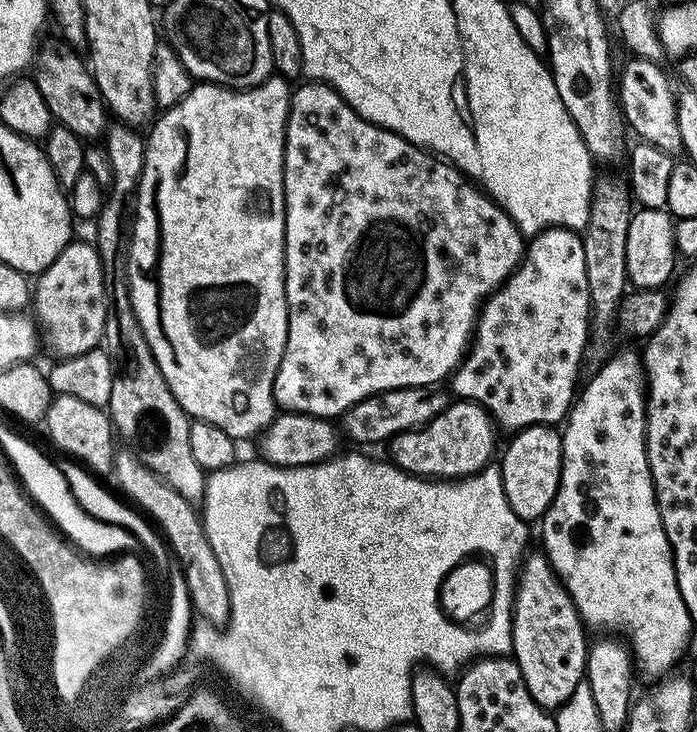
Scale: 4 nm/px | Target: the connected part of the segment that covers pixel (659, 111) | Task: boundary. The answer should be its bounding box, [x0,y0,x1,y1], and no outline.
[618,58,681,153]

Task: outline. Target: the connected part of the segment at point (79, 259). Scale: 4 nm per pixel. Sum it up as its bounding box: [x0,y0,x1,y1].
[30,238,106,357]

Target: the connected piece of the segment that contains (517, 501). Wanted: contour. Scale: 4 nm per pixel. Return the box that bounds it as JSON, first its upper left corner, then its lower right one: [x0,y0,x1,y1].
[498,424,562,522]

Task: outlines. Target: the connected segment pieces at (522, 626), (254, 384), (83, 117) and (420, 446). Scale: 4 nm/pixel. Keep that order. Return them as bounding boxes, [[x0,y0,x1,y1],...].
[[512,551,588,710],[128,74,292,442],[34,39,110,142],[391,399,498,480]]

